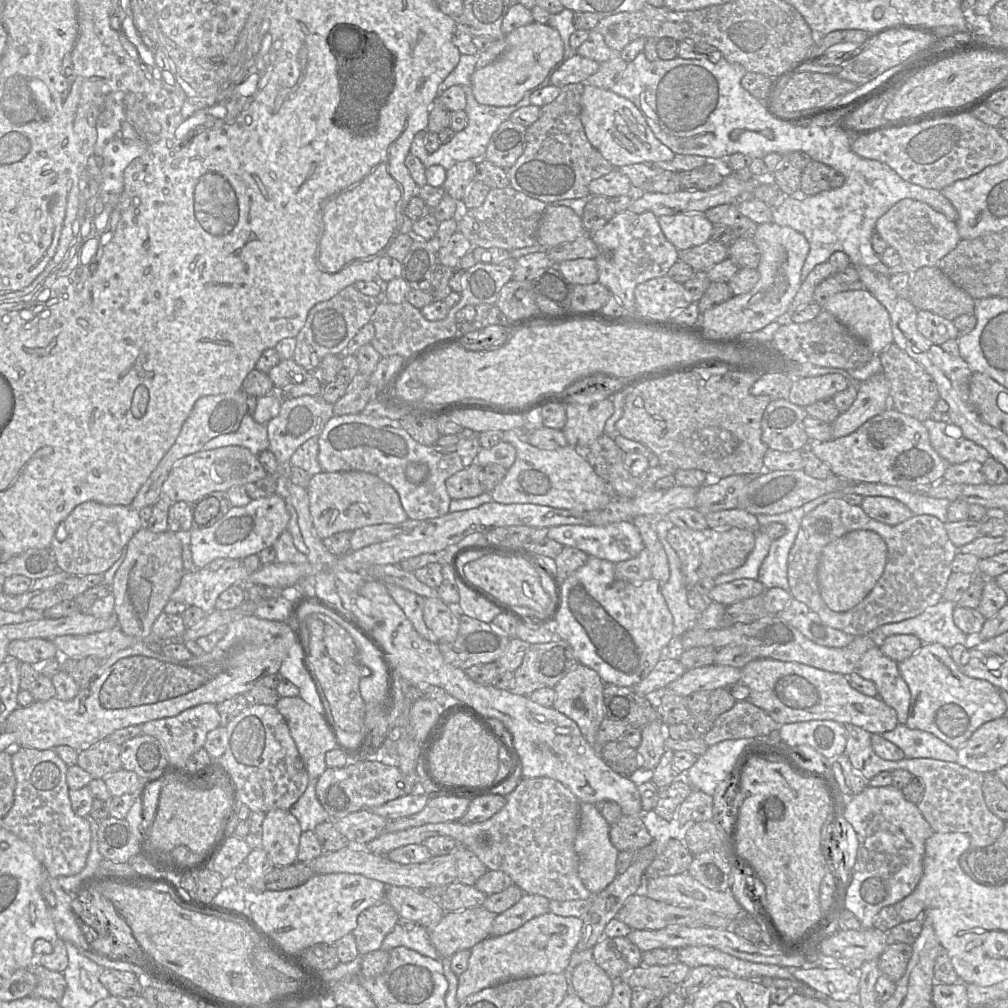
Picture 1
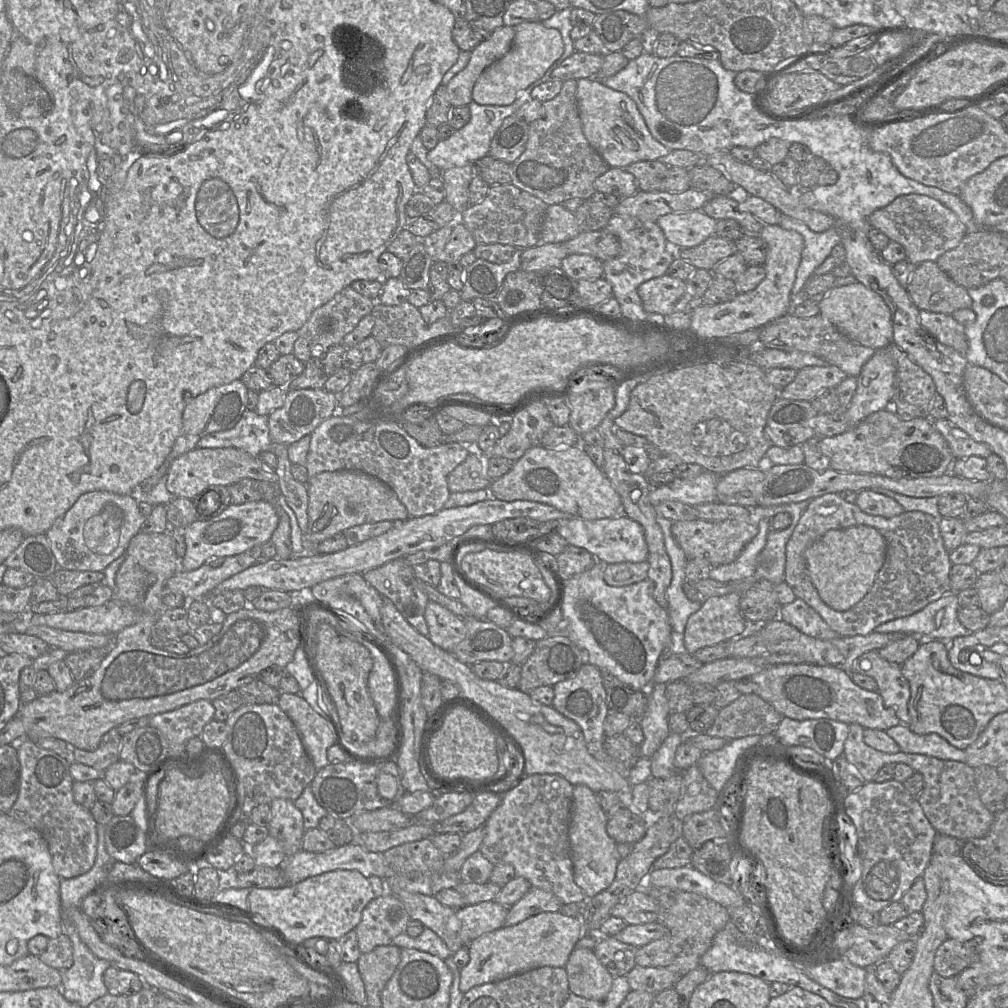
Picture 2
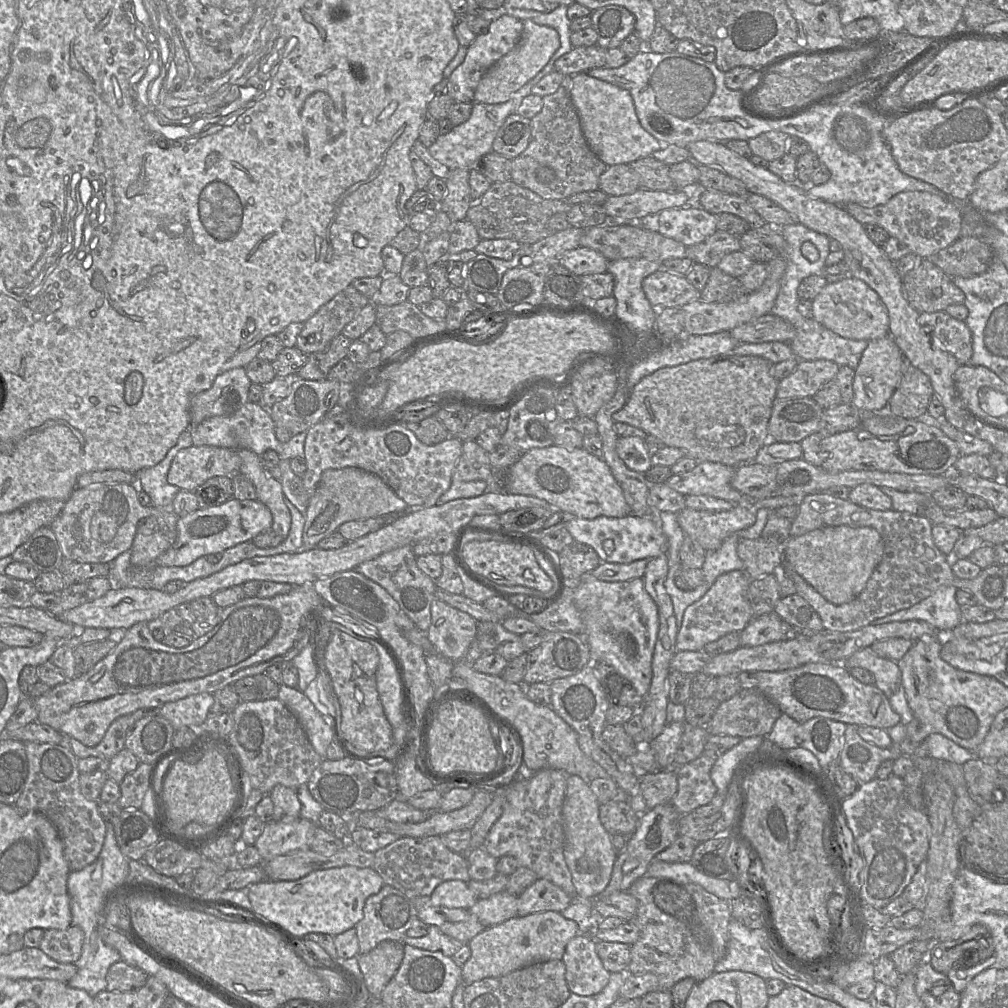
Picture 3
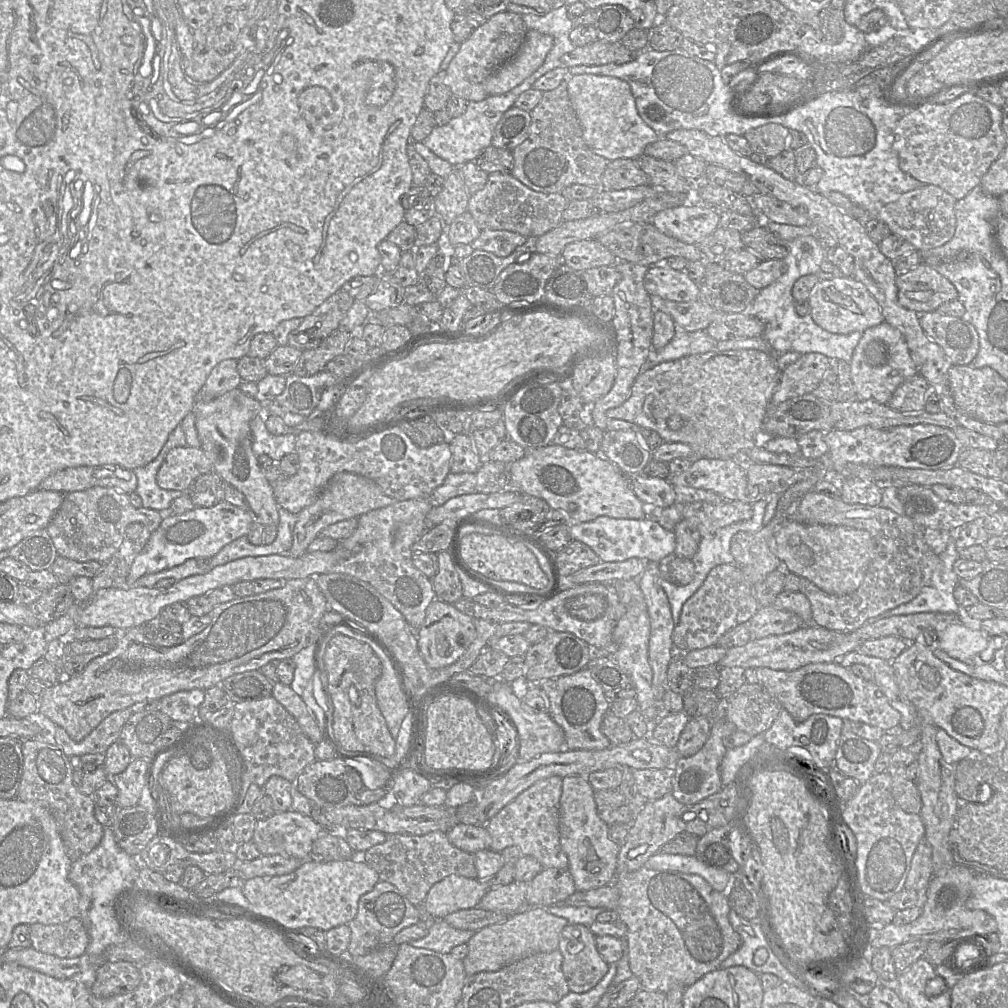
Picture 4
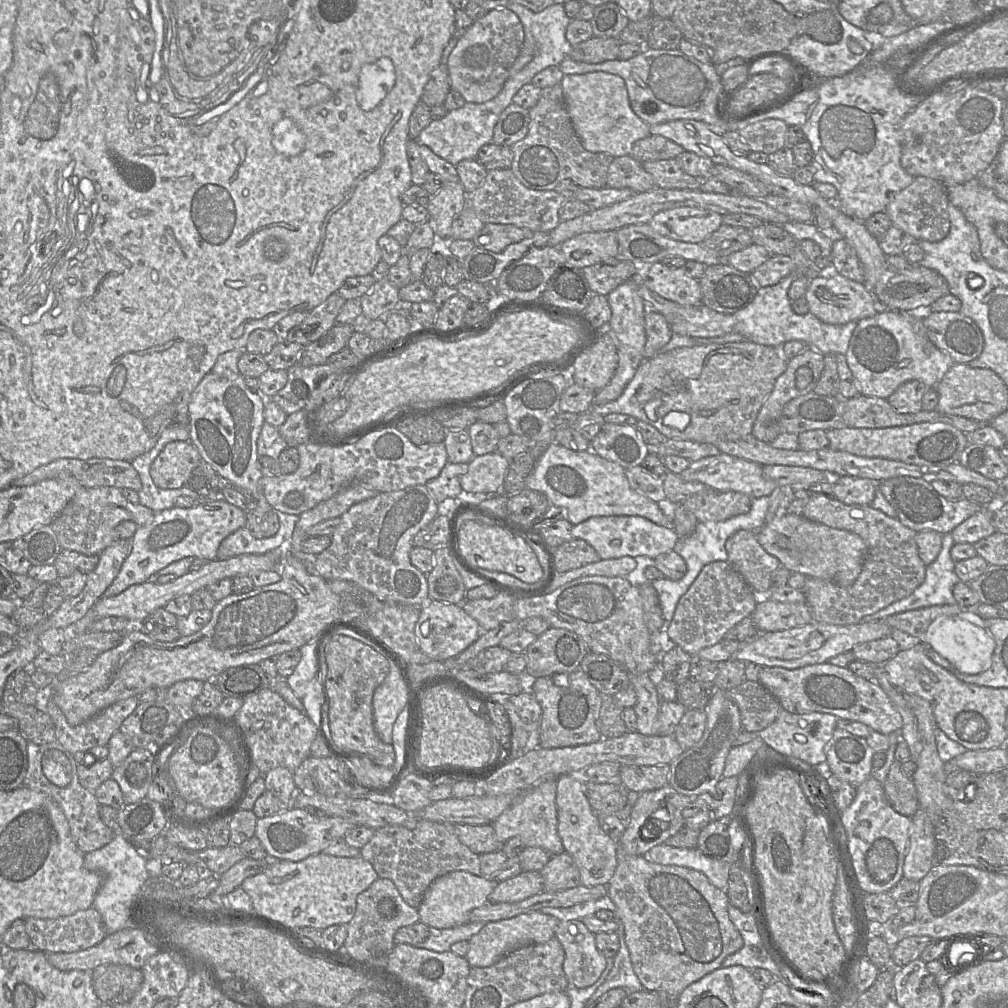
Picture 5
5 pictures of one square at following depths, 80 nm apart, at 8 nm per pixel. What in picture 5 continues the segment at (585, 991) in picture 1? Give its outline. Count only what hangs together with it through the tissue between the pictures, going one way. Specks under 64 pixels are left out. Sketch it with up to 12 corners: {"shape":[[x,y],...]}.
{"shape":[[581,920],[560,921],[569,986],[594,984],[606,967],[595,935]]}

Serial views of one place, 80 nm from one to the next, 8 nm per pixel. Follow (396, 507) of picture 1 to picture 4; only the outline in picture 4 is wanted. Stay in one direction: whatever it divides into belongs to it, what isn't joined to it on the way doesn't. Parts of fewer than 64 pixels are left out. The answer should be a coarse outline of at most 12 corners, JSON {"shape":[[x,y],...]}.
{"shape":[[335,474],[297,514],[288,555],[299,557],[325,527],[397,500],[374,481]]}

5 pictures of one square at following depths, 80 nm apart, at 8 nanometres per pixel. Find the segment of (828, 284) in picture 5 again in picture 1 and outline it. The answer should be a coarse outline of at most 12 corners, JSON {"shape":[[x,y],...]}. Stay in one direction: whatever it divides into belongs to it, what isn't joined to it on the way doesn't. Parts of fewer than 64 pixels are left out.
{"shape":[[867,289],[823,305],[876,355],[893,343],[890,315]]}

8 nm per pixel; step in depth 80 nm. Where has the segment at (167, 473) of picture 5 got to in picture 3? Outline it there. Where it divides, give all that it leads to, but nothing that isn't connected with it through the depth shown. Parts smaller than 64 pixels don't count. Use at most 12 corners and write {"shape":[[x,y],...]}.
{"shape":[[211,445],[178,451],[167,482],[195,491],[240,474],[238,451]]}

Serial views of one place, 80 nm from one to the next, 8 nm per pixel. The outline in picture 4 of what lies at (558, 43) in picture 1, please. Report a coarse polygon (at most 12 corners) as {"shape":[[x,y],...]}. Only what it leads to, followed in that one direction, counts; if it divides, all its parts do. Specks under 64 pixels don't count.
{"shape":[[528,30],[519,51],[486,79],[504,94],[542,65],[552,36]]}

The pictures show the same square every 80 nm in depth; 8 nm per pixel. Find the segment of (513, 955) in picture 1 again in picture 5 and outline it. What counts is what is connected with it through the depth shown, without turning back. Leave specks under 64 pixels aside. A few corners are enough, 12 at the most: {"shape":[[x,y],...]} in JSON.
{"shape":[[541,911],[489,922],[469,942],[470,967],[555,937]]}

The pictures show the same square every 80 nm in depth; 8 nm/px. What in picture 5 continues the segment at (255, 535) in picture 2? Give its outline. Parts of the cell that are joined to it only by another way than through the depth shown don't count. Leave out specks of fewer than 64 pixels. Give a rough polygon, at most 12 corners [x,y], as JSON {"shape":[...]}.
{"shape":[[223,499],[156,512],[103,596],[184,557],[215,560],[246,526]]}

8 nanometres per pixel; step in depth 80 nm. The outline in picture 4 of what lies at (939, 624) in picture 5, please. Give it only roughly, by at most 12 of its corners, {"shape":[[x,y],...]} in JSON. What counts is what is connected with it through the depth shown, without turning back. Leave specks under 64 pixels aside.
{"shape":[[962,623],[939,634],[938,648],[972,663],[988,646],[988,635]]}

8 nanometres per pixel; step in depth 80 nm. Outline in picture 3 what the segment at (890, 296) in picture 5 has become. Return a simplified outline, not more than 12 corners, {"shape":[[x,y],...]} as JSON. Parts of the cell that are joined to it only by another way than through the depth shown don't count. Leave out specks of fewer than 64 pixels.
{"shape":[[928,259],[902,277],[919,313],[963,304],[964,292]]}

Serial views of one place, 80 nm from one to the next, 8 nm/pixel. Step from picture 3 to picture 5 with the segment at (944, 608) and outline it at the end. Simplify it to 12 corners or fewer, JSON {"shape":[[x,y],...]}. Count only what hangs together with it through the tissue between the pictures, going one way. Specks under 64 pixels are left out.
{"shape":[[943,534],[937,558],[926,567],[924,582],[909,596],[860,622],[875,622],[910,610],[954,605],[960,580]]}

